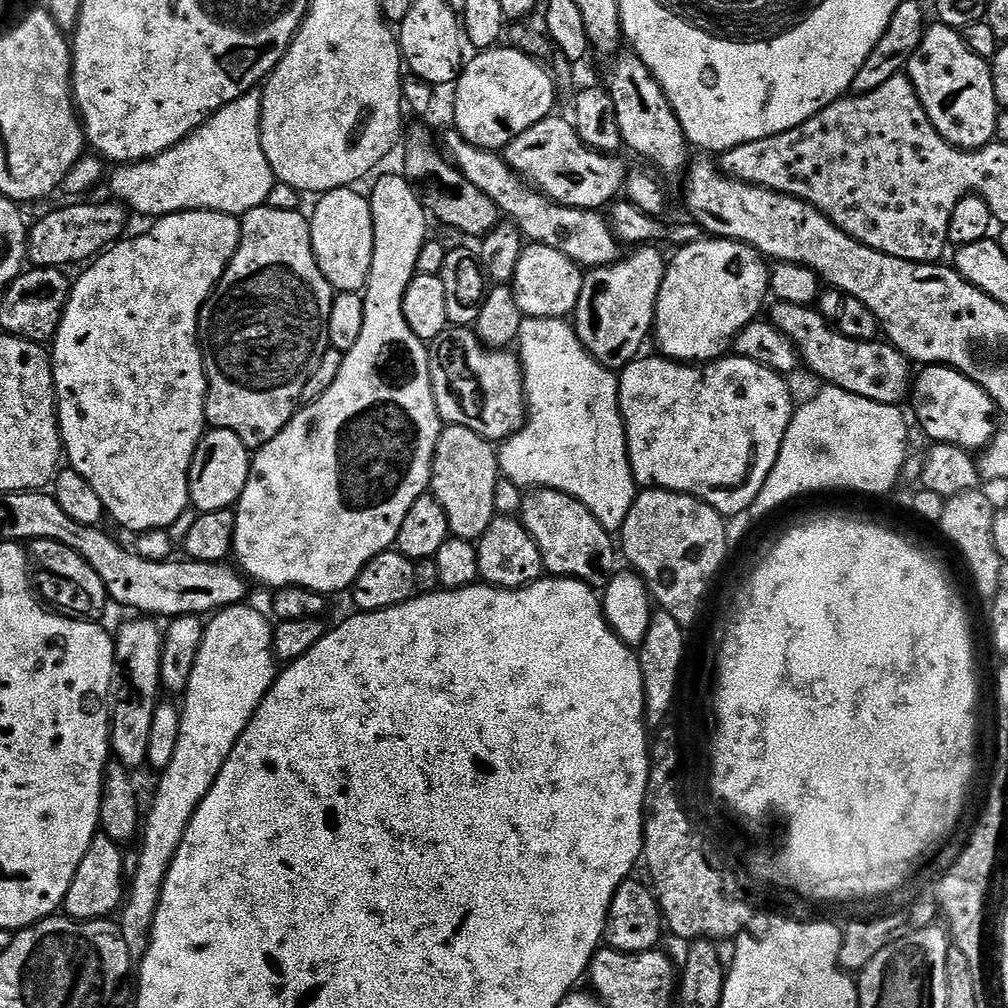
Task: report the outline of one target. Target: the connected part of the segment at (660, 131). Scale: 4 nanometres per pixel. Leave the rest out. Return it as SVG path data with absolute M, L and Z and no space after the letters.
M624 51L611 61L613 64L608 68L608 84L606 83L606 91L614 102L614 114L618 118L618 130L623 147L656 164L655 171L661 177L683 177L690 164L690 145L686 134L670 102L664 97L660 83L650 74L648 67L636 57L635 52Z

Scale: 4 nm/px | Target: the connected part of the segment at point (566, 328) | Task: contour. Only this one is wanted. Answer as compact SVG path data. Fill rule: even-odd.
M530 316L521 319L520 338L518 341L519 348L518 359L521 368L524 369L526 419L524 425L507 440L506 448L508 448L508 452L501 451L499 453L498 459L503 479L514 482L522 490L531 490L534 488L553 488L554 490L558 490L562 494L566 494L570 498L582 502L582 506L586 506L586 510L590 510L590 514L594 514L594 518L598 518L598 522L607 532L610 534L619 533L620 528L626 522L626 514L630 514L630 506L634 506L634 502L636 501L638 485L632 473L630 458L628 457L628 439L626 438L626 430L624 429L624 419L620 413L620 382L617 373L613 369L602 366L584 349L575 327L564 318L555 320L554 318L534 318Z

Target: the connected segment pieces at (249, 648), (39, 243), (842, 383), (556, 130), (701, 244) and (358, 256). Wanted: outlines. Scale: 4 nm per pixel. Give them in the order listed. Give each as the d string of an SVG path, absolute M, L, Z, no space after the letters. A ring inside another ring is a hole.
M235 604L232 608L221 608L207 621L204 637L200 639L200 646L196 650L194 670L190 670L188 688L182 693L184 706L179 709L180 729L174 756L170 759L168 768L159 777L160 785L156 788L152 809L149 812L147 809L146 819L142 824L142 839L138 844L140 857L137 872L130 878L130 887L127 889L126 899L119 913L121 916L118 916L120 933L126 942L129 955L133 958L143 958L148 953L148 942L152 939L152 923L154 914L158 910L164 879L170 870L174 854L186 834L186 826L194 810L198 810L202 798L206 798L210 786L214 786L230 750L234 750L238 738L246 730L250 718L258 710L262 698L266 698L266 694L272 689L272 684L278 675L278 661L272 646L273 625L271 623L268 625L267 615L264 617L258 609L248 607L244 604Z
M107 203L68 204L65 208L56 208L46 213L36 225L33 223L29 227L27 263L34 268L64 270L67 264L83 265L111 248L125 235L124 227L130 216L123 203Z
M778 302L774 304L775 308L770 315L770 322L775 328L796 347L799 359L818 376L824 379L825 383L835 388L846 390L848 393L858 394L859 397L870 398L874 402L883 404L899 405L901 399L909 395L912 382L912 372L910 374L911 363L897 348L891 344L882 341L856 340L846 338L837 332L827 323L825 318L813 307Z
M553 114L530 126L526 134L518 134L514 142L502 149L504 161L531 187L549 196L556 204L589 210L611 205L621 195L626 179L621 157L587 148L575 127L567 119L559 120L558 116Z
M701 238L692 244L677 247L674 253L676 257L667 261L656 303L654 340L656 336L659 355L697 366L719 360L729 351L738 333L761 315L760 307L770 296L769 265L755 248L739 244L736 240Z
M355 187L339 188L333 192L323 193L316 204L316 209L310 212L312 226L312 249L316 261L329 286L337 293L363 293L370 274L370 262L374 258L374 218L372 217L372 201Z

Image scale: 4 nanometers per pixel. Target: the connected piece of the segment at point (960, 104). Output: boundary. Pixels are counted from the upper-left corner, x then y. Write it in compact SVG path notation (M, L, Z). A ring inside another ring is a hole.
M932 22L924 29L924 37L908 59L908 80L914 86L916 97L926 110L926 118L953 148L971 150L985 148L996 140L996 113L998 105L992 81L992 65L978 58L957 29Z

